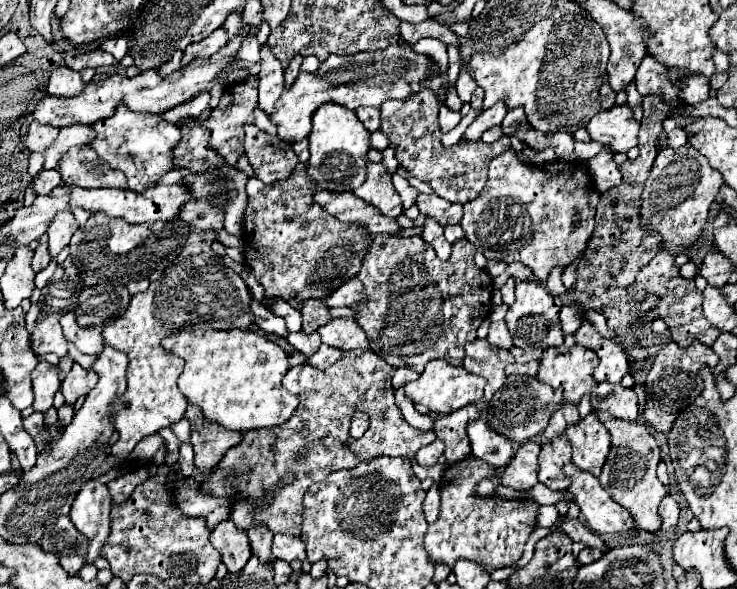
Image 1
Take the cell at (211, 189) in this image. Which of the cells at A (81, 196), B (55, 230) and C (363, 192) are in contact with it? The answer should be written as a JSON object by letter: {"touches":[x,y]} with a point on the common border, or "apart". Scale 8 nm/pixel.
{"A":{"touches":[186,190]},"B":"apart","C":"apart"}

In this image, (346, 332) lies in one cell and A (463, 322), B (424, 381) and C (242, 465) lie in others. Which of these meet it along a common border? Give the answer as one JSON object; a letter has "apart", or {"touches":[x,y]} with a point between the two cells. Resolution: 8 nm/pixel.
{"A":{"touches":[363,330]},"B":"apart","C":{"touches":[356,348]}}

